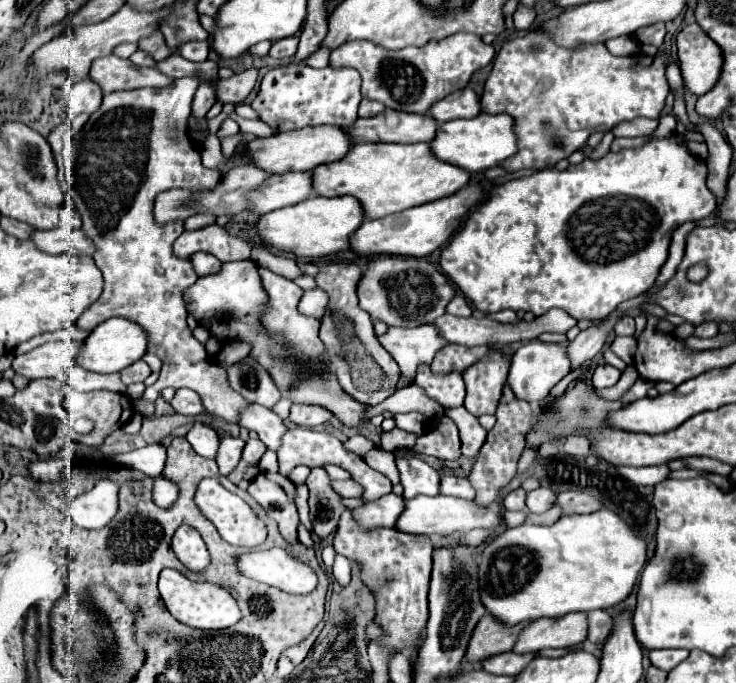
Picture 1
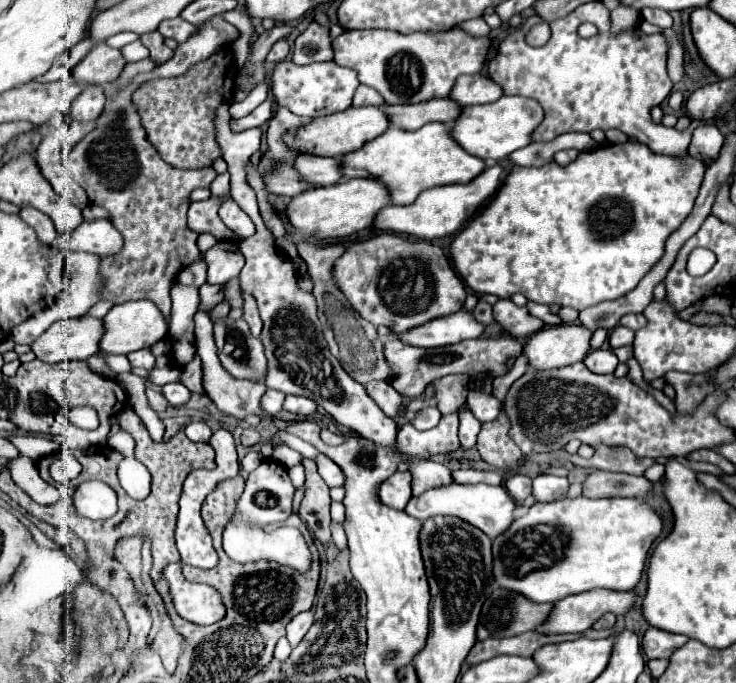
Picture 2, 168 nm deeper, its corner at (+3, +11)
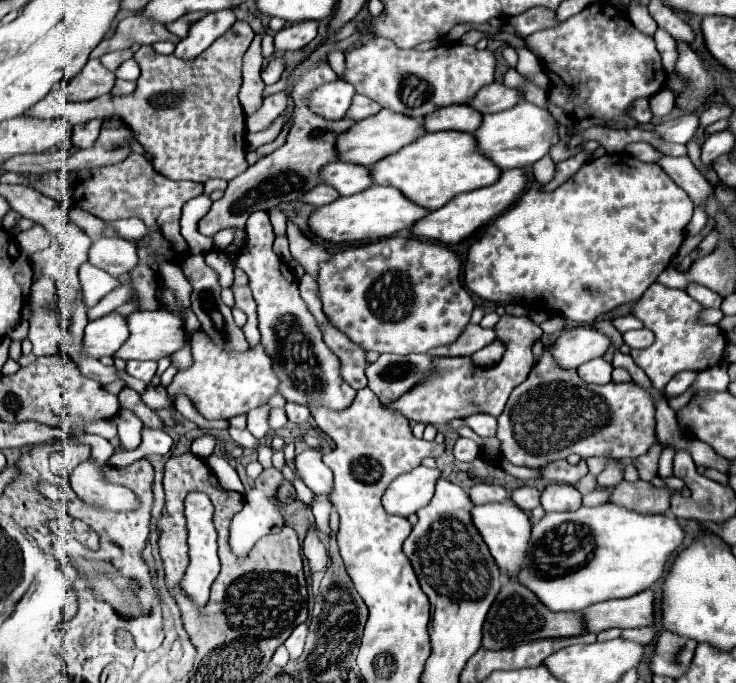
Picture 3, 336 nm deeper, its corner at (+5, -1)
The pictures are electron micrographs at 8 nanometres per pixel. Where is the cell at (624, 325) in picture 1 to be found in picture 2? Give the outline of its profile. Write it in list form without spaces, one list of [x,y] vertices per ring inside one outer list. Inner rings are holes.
[[[627,314],[627,316],[621,318],[619,324],[621,324],[621,326],[627,326],[627,328],[631,328],[631,330],[637,330],[637,328],[641,328],[641,326],[645,324],[645,318],[643,318],[641,314]]]

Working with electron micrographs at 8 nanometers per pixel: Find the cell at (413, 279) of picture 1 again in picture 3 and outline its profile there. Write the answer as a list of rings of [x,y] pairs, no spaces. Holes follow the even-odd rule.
[[[391,236],[373,244],[349,246],[319,266],[319,298],[329,322],[365,352],[427,354],[435,346],[451,344],[469,324],[475,302],[461,282],[461,258],[441,242]]]

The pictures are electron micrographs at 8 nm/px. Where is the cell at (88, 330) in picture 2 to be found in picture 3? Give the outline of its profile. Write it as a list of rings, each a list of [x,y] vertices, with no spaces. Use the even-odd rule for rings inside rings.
[[[113,312],[105,318],[99,318],[87,324],[83,344],[89,356],[101,358],[101,356],[113,356],[127,338],[129,338],[127,316]]]

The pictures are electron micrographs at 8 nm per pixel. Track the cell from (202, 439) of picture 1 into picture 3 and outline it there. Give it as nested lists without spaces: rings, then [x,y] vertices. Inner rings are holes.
[[[203,434],[203,436],[199,436],[195,442],[193,442],[193,446],[191,446],[191,452],[197,456],[197,458],[209,458],[211,454],[213,454],[213,450],[215,450],[215,444],[217,444],[217,438],[213,436],[213,434]]]

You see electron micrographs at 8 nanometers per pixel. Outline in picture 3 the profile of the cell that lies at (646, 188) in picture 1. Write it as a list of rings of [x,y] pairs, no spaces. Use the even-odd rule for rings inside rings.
[[[605,154],[601,158],[585,162],[571,180],[567,180],[565,184],[561,184],[553,192],[543,194],[537,190],[537,184],[533,184],[517,200],[517,204],[513,208],[509,208],[497,220],[493,220],[493,224],[489,224],[485,228],[485,234],[469,248],[467,262],[463,266],[465,286],[471,292],[475,292],[477,296],[481,296],[483,300],[493,300],[493,302],[515,302],[517,300],[517,304],[523,304],[523,306],[541,306],[545,300],[545,308],[549,306],[549,312],[561,314],[561,316],[565,316],[573,322],[579,322],[579,324],[593,322],[599,314],[609,312],[621,304],[639,300],[643,296],[643,292],[657,280],[657,276],[669,266],[671,258],[677,254],[677,250],[685,238],[685,226],[689,224],[689,220],[693,216],[693,208],[695,206],[689,200],[689,196],[665,174],[665,170],[659,164],[643,164],[643,162],[637,162],[633,158],[625,158],[625,156],[621,160],[621,154]]]

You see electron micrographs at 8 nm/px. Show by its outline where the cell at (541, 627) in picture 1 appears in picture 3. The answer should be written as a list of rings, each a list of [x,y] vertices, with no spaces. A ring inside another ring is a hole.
[[[643,590],[635,596],[623,600],[607,600],[585,608],[585,618],[589,620],[587,632],[601,632],[607,628],[639,628],[651,626],[655,622],[655,592]]]

